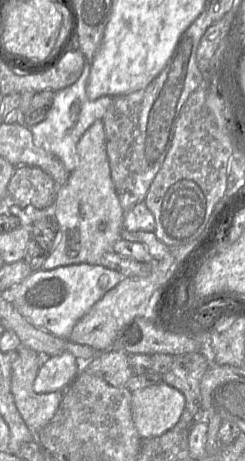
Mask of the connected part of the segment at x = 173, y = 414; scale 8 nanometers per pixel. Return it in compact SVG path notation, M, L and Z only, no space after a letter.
M158 383L132 392L132 417L142 440L159 437L180 420L185 397L176 388Z

